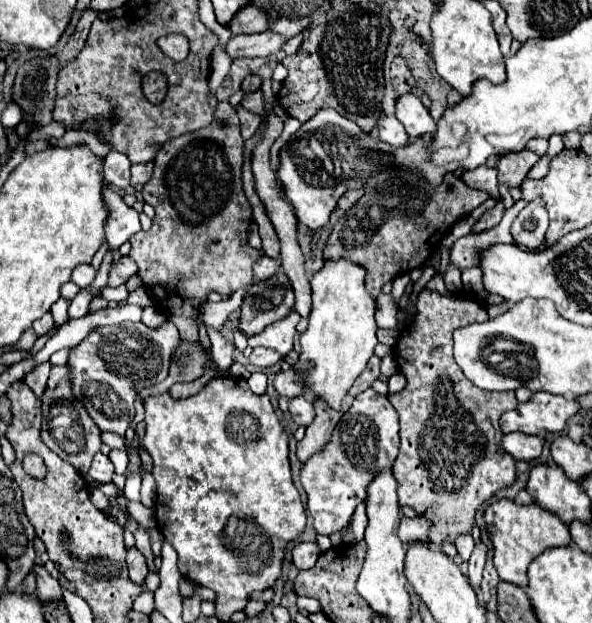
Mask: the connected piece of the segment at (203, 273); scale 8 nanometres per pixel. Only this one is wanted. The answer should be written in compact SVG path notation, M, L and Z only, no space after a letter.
M218 102L214 122L210 122L202 130L172 138L158 150L154 158L154 174L142 190L144 202L154 206L156 216L152 220L150 232L138 232L130 238L132 250L128 256L138 264L138 274L158 300L160 308L166 312L168 320L174 322L180 330L180 336L190 342L198 340L196 318L200 306L206 302L208 292L230 296L238 288L250 288L256 282L252 264L262 254L248 244L252 204L248 202L242 188L242 164L244 138L240 136L236 110L230 106L230 102Z

